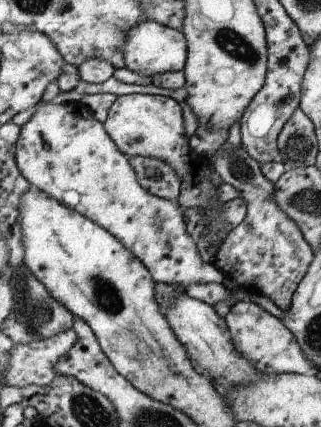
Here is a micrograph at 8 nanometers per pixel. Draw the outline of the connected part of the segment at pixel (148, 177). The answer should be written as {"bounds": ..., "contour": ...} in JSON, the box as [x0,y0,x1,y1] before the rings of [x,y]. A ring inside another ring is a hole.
{"bounds":[128,156,181,200],"contour":[[[133,156],[128,157],[130,166],[140,186],[154,196],[174,200],[179,196],[181,182],[167,162],[159,158]]]}

